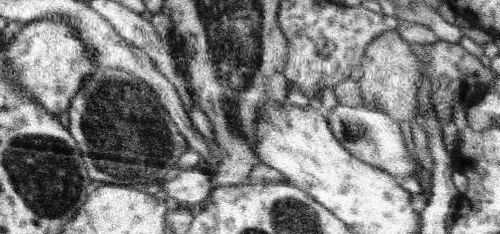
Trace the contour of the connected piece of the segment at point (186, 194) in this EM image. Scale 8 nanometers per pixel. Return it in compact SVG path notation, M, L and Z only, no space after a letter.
M204 166L183 170L174 179L162 181L160 185L166 196L194 209L199 208L199 203L210 196L215 187L211 174Z

